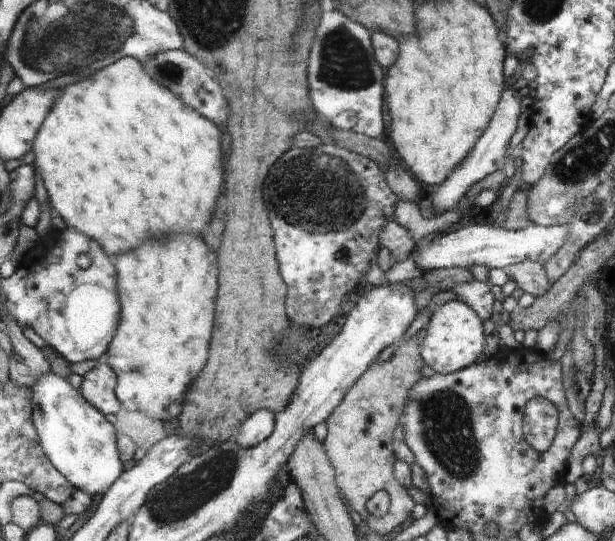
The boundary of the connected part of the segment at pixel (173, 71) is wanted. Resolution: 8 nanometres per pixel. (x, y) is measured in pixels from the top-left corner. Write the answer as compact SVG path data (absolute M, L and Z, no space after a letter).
M170 49L164 50L164 52L158 50L148 60L142 60L142 66L150 78L173 91L175 95L178 95L178 98L186 103L186 106L191 106L194 110L202 110L202 114L206 114L206 118L210 118L212 122L218 122L218 124L226 122L228 106L224 102L224 96L222 96L218 82L214 82L214 78L208 74L204 65L185 50Z

